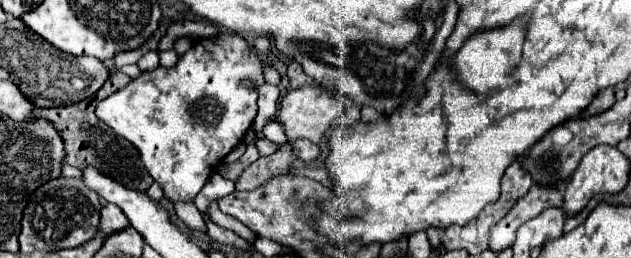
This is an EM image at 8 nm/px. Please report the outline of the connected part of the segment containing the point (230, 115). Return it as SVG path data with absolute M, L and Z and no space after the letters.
M239 35L201 39L179 57L175 67L157 67L153 71L145 71L127 87L103 99L97 105L95 115L117 135L125 137L137 147L143 167L147 167L151 177L161 185L165 199L171 203L193 203L209 175L217 169L221 159L243 141L245 131L253 123L257 115L257 87L263 83L263 65L265 61L261 61L253 53L251 45Z

